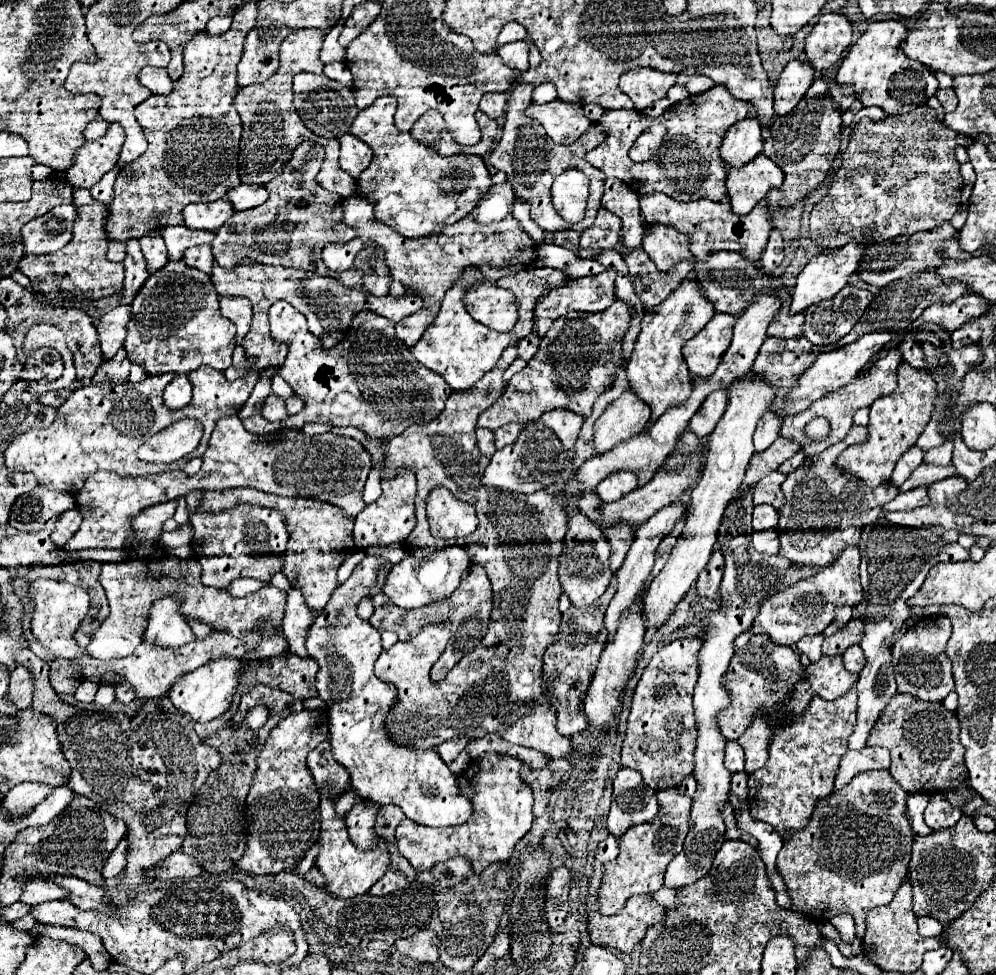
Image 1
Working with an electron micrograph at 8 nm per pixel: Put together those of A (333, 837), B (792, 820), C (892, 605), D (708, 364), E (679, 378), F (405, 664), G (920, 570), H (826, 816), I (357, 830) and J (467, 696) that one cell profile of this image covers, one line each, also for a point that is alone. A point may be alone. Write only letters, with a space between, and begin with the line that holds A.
A
B
C G
D
E
F J
H
I

